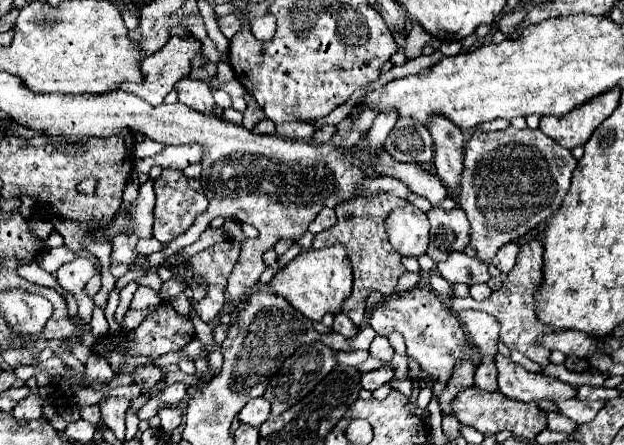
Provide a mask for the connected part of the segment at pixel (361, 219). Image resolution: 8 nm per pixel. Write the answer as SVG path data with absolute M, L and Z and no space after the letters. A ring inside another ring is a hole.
M379 195L379 197L371 197L371 199L345 201L345 203L335 207L335 213L337 213L337 219L339 219L337 225L315 235L313 247L327 247L327 245L341 243L345 247L347 255L349 255L349 261L351 261L351 267L353 267L353 293L351 293L351 297L347 297L343 301L341 311L355 325L361 325L363 319L365 319L367 297L373 291L379 291L385 297L393 295L399 277L405 273L405 267L401 263L401 255L389 245L389 239L387 239L387 233L385 233L385 217L395 207L403 207L403 205L407 205L407 201L393 197L393 195Z

